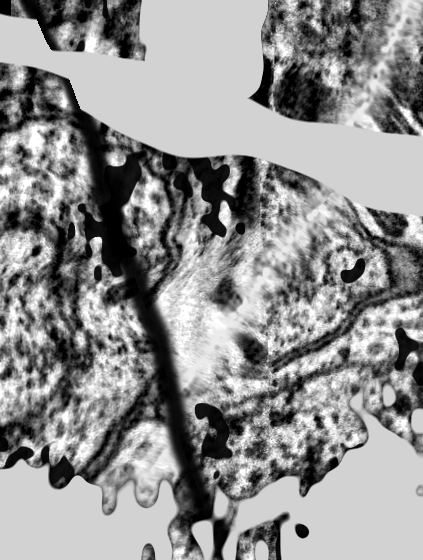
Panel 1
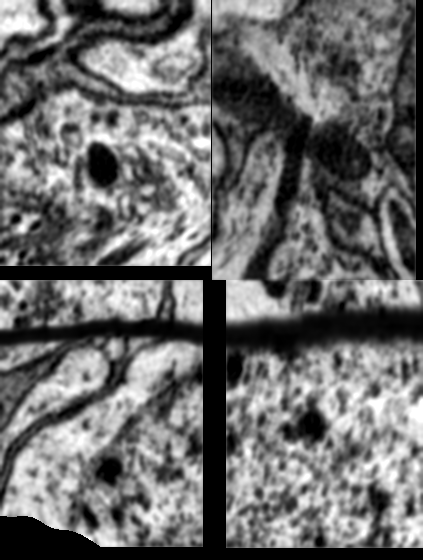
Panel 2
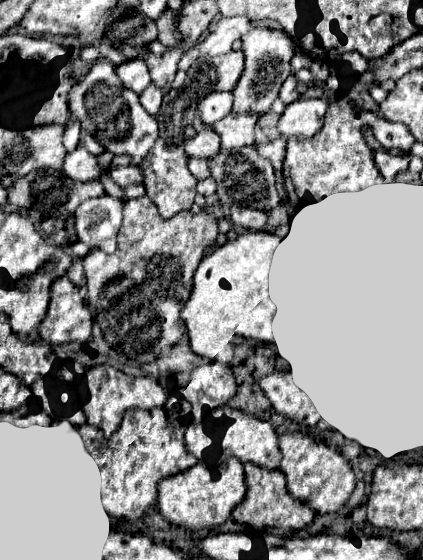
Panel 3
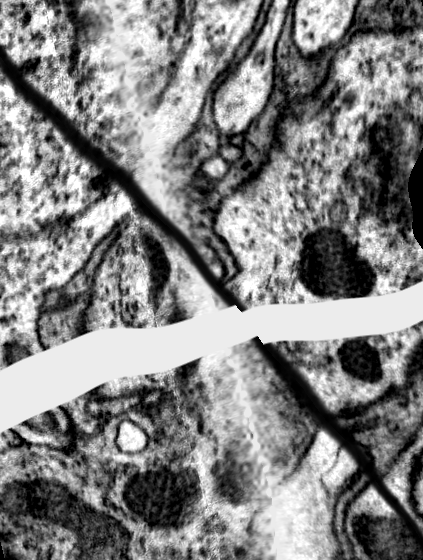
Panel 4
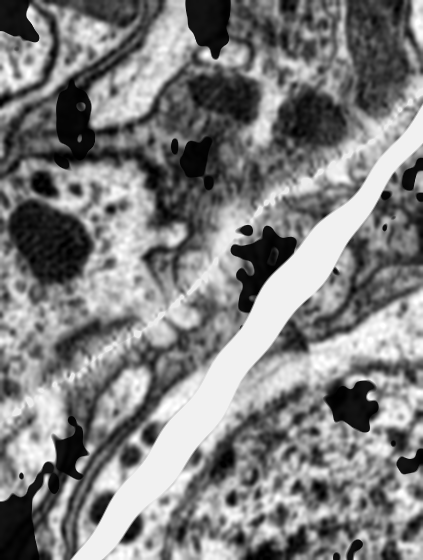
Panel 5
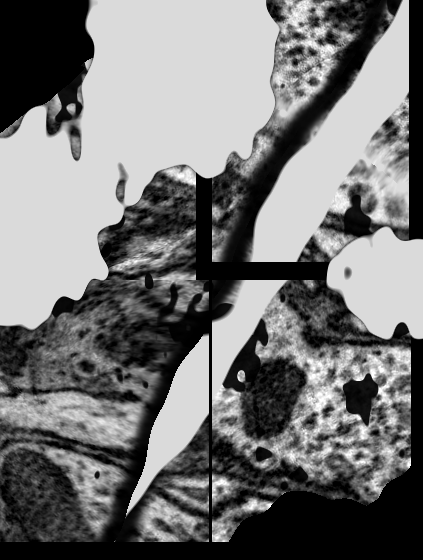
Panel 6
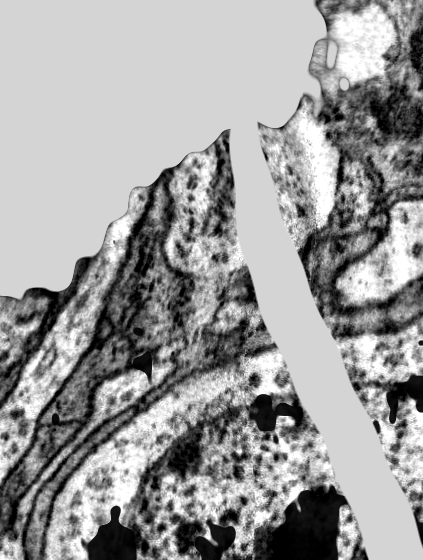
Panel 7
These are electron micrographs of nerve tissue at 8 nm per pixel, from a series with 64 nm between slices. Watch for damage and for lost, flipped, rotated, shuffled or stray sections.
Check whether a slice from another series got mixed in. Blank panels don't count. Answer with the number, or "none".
3

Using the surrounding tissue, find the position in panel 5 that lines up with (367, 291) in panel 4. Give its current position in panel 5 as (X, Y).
(20, 206)

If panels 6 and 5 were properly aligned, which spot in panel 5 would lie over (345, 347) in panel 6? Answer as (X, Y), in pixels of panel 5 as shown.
(46, 340)

